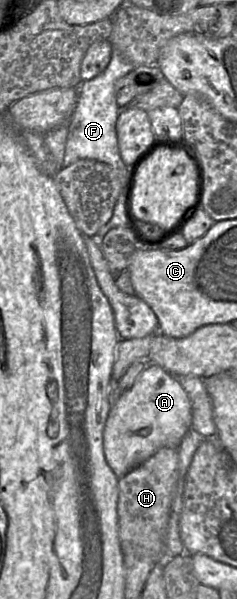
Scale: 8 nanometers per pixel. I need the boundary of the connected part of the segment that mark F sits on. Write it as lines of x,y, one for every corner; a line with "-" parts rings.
112,48
112,56
105,71
93,79
82,81
74,112
68,122
63,167
80,159
93,159
111,165
118,170
128,170
123,162
116,133
116,122
120,108
116,101
115,82
130,72
134,66

